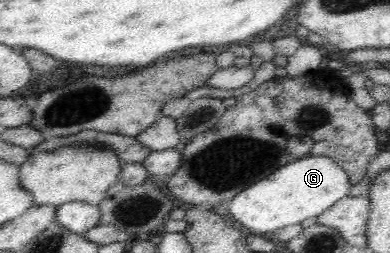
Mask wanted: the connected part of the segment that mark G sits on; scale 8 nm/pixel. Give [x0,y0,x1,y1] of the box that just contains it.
[228,155,351,235]

